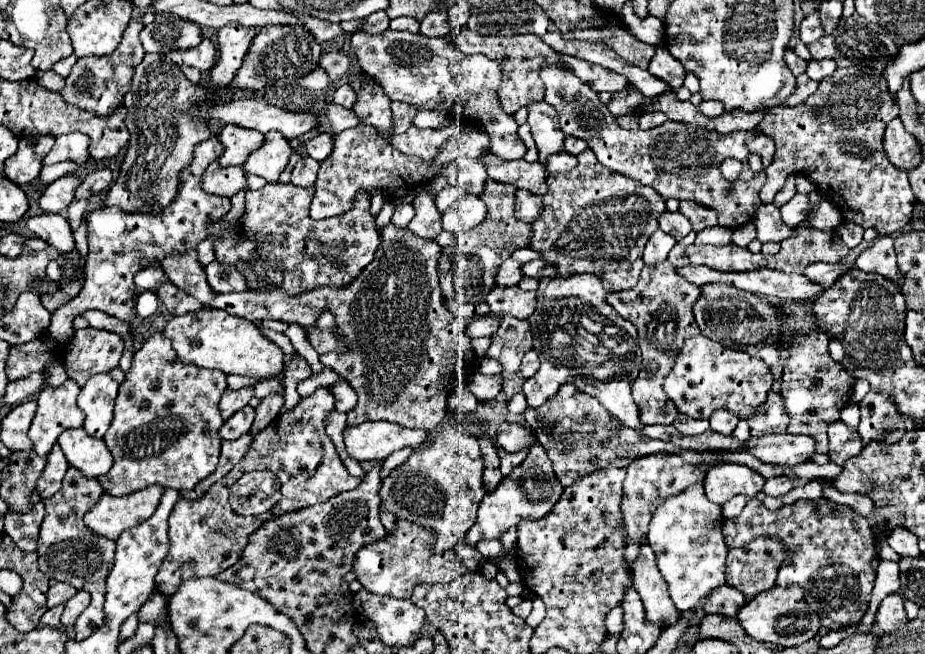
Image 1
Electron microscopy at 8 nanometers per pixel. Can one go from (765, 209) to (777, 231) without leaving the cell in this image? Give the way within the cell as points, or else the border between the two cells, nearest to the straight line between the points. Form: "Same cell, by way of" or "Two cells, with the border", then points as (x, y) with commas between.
Same cell, by way of (767, 221)

